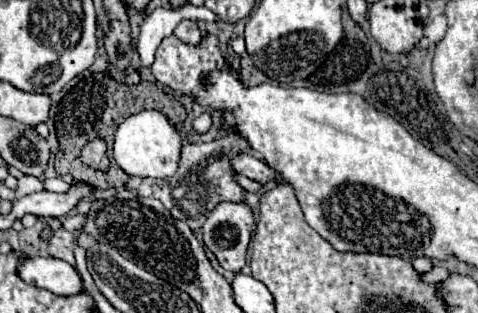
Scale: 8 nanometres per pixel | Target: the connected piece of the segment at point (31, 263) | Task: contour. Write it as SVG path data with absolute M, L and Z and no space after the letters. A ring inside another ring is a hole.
M26 258L18 266L18 274L26 284L34 284L56 296L76 296L84 292L80 274L64 260Z

